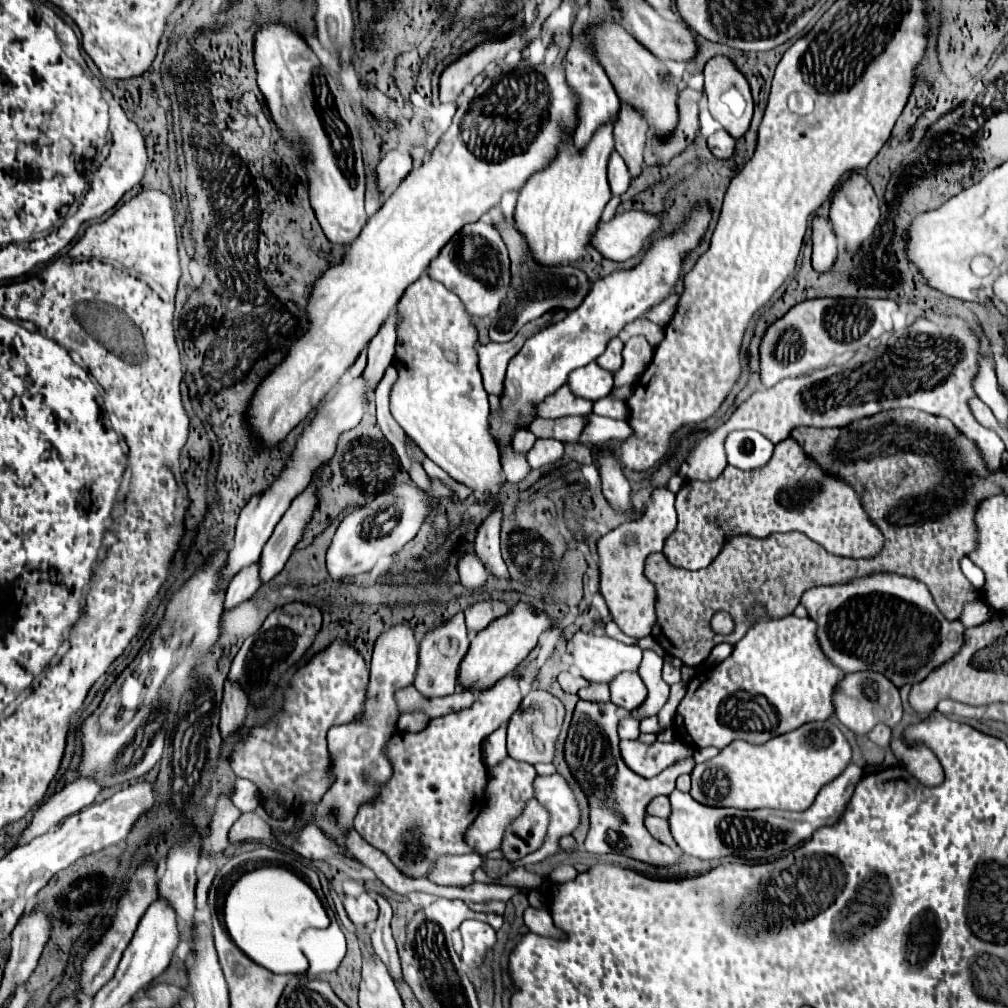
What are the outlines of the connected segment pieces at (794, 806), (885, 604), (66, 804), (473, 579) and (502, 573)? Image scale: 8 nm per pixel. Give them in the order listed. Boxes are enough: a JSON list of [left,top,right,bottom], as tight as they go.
[[691,720,851,812],[801,574,963,688],[17,778,101,846],[457,552,487,590],[475,504,509,580]]

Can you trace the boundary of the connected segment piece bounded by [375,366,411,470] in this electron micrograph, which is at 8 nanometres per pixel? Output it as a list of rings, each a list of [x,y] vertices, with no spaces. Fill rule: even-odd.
[[[389,366],[383,374],[383,380],[379,382],[377,390],[375,390],[375,402],[377,402],[377,424],[383,432],[383,436],[387,438],[387,442],[393,446],[393,450],[399,454],[401,464],[405,470],[409,470],[411,462],[405,454],[405,432],[403,428],[393,420],[391,412],[389,412],[389,388],[393,386],[393,382],[397,380],[397,370],[393,366]]]

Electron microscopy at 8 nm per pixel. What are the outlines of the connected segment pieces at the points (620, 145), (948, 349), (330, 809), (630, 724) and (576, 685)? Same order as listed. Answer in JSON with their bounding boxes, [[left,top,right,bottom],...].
[[615,102,647,180],[679,318,1005,480],[299,624,419,842],[619,716,639,740],[557,672,589,694]]

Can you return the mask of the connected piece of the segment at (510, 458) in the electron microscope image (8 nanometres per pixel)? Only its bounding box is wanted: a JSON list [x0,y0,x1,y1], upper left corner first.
[501,446,531,484]

